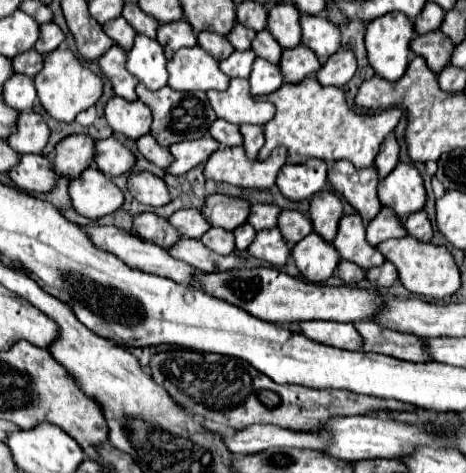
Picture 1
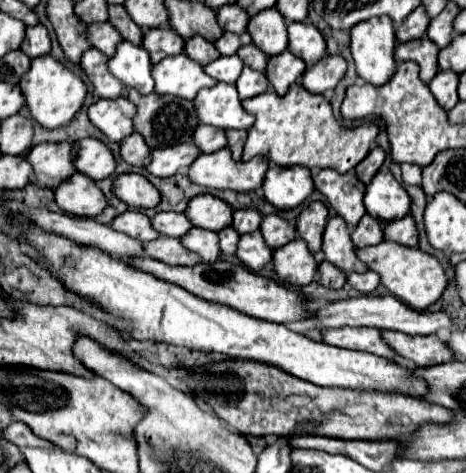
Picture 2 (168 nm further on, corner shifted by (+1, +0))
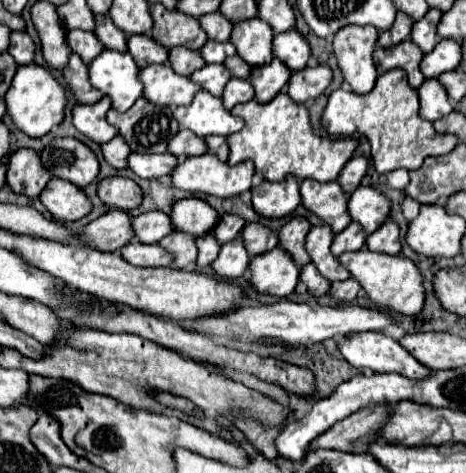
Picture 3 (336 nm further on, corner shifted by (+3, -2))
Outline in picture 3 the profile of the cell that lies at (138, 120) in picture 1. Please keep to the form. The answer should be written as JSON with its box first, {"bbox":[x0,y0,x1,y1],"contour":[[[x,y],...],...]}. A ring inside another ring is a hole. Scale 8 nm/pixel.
{"bbox":[72,97,118,145],"contour":[[[102,97],[96,105],[76,105],[72,109],[72,123],[88,139],[100,145],[108,143],[112,137],[118,135],[116,127],[112,127],[106,121],[106,113],[110,107],[112,107],[112,101],[108,97]]]}

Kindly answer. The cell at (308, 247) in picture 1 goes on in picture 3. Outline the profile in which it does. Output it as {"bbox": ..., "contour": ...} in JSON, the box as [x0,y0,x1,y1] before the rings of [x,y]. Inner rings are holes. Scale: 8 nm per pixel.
{"bbox":[250,247,300,297],"contour":[[[282,247],[254,257],[250,261],[250,271],[254,289],[276,297],[290,295],[300,281],[300,269]]]}

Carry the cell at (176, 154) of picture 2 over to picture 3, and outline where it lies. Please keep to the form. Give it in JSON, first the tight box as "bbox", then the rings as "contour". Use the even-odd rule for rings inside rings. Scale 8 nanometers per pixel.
{"bbox":[128,153,178,179],"contour":[[[130,153],[128,167],[142,179],[158,179],[170,175],[178,165],[178,159],[172,153],[148,155],[148,153]]]}

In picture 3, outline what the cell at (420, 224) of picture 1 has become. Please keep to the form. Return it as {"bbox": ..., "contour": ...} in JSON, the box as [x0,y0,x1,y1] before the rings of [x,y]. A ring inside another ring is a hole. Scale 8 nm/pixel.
{"bbox":[366,221,402,255],"contour":[[[386,221],[380,229],[368,235],[366,247],[370,251],[378,253],[388,253],[388,255],[398,255],[402,245],[400,245],[400,227],[394,221]]]}

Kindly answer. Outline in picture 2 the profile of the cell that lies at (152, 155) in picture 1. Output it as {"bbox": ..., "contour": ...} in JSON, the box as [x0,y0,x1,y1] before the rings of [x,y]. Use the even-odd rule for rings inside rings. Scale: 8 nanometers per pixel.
{"bbox":[120,133,150,167],"contour":[[[132,133],[120,141],[120,155],[128,165],[144,167],[150,163],[150,149],[146,147],[140,133]]]}

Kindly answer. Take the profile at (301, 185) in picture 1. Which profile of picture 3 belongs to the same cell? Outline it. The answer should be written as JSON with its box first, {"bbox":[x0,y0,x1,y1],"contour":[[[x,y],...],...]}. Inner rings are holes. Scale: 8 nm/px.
{"bbox":[252,175,300,217],"contour":[[[288,175],[282,183],[262,181],[252,187],[252,207],[264,217],[286,217],[300,205],[300,183]]]}

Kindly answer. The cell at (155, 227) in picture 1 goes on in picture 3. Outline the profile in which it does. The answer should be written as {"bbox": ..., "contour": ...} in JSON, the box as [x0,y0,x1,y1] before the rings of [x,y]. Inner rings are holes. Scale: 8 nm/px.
{"bbox":[82,209,136,251],"contour":[[[120,209],[108,211],[106,215],[88,223],[82,235],[84,239],[88,239],[88,245],[100,251],[120,251],[124,245],[128,245],[136,237],[132,231],[130,215]]]}

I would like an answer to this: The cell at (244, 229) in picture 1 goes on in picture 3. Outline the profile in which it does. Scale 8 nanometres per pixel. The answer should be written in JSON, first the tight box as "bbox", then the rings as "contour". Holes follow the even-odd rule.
{"bbox":[196,233,220,267],"contour":[[[212,233],[198,237],[198,261],[196,261],[198,267],[210,265],[218,257],[218,253],[220,253],[220,243]]]}

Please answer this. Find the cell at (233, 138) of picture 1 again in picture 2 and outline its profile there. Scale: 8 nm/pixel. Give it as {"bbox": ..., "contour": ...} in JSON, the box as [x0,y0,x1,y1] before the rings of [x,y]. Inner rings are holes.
{"bbox":[192,125,226,153],"contour":[[[198,125],[192,141],[202,153],[214,153],[214,151],[226,147],[224,131],[216,129],[216,127],[210,127],[210,125]]]}

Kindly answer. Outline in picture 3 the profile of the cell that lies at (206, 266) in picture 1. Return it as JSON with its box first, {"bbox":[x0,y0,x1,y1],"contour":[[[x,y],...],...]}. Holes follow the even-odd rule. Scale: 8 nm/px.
{"bbox":[120,241,174,267],"contour":[[[132,241],[120,253],[124,255],[124,259],[128,259],[128,263],[136,263],[136,267],[170,267],[174,263],[174,255],[158,243],[148,245]]]}

